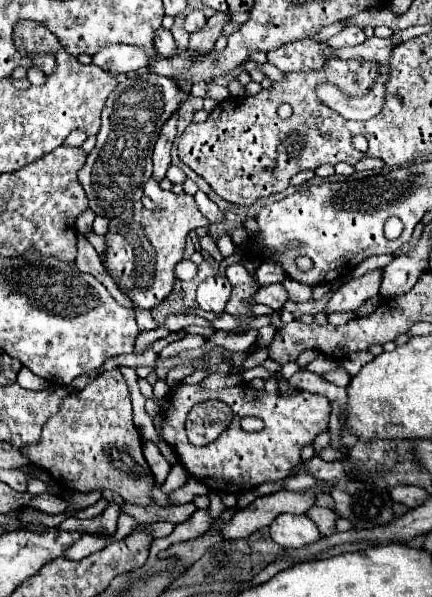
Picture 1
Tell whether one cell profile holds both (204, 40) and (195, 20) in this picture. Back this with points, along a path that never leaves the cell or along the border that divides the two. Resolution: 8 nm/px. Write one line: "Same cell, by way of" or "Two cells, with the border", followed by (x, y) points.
Two cells, with the border (191, 35), (194, 32), (197, 32), (198, 30), (202, 30), (207, 20)

